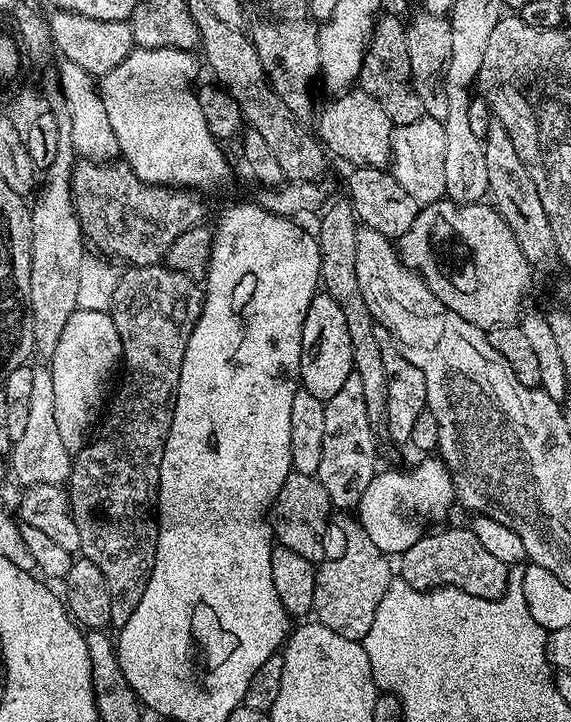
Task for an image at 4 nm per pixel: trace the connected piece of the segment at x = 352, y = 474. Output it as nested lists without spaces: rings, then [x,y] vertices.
[[[353,370],[350,378],[324,406],[326,434],[322,434],[322,462],[318,462],[316,479],[326,486],[326,494],[337,509],[355,509],[366,486],[376,477],[376,436],[374,426],[366,414],[366,397],[362,395],[362,378]]]

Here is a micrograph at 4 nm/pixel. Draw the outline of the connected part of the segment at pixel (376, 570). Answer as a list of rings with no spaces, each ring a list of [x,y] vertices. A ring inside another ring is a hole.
[[[355,519],[342,521],[340,528],[344,531],[344,549],[333,560],[325,559],[317,567],[312,612],[315,619],[322,626],[334,630],[334,634],[363,641],[364,635],[370,630],[370,622],[374,622],[382,594],[386,594],[393,582],[394,568],[388,565],[386,553],[370,542],[370,534],[366,534],[366,530]]]

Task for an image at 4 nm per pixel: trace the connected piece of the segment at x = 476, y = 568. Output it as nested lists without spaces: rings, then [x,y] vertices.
[[[468,526],[448,528],[445,532],[429,531],[421,540],[414,542],[410,550],[399,553],[398,560],[399,579],[419,592],[447,586],[493,600],[501,596],[508,585],[509,565],[498,562],[490,550],[483,548],[482,542],[478,542],[478,534],[474,534]]]

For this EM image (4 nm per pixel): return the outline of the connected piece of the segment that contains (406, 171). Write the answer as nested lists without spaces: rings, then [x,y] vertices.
[[[421,116],[418,122],[397,124],[392,130],[390,171],[394,179],[421,206],[445,199],[446,190],[446,130],[443,120]]]

